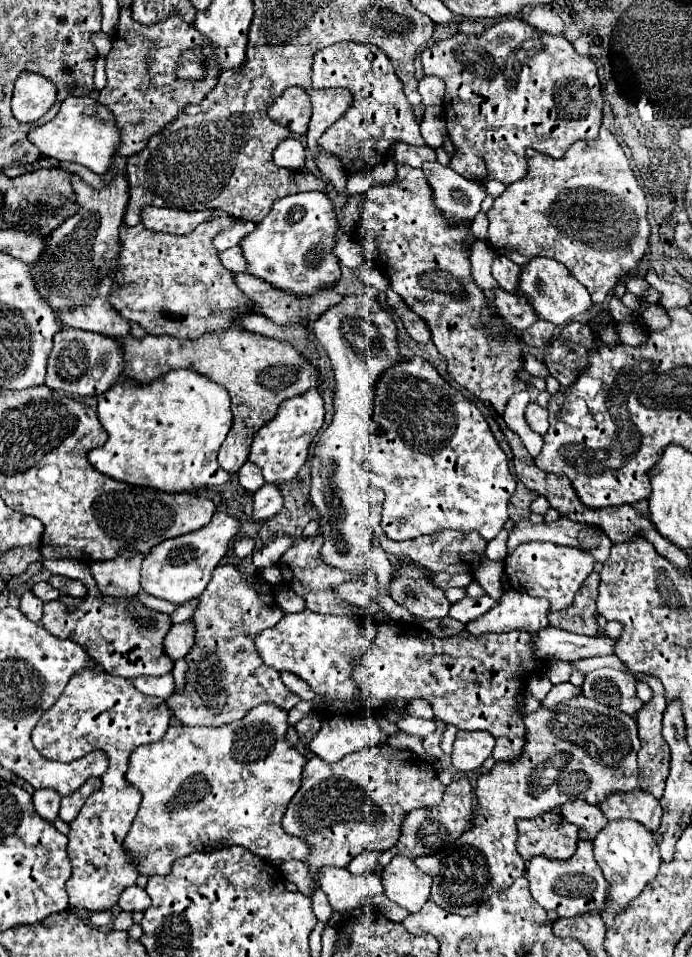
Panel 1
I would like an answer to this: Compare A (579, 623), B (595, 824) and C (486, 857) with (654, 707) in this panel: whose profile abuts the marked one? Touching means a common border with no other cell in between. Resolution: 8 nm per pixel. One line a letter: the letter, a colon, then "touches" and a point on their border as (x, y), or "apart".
A: apart
B: apart
C: touches (638, 751)

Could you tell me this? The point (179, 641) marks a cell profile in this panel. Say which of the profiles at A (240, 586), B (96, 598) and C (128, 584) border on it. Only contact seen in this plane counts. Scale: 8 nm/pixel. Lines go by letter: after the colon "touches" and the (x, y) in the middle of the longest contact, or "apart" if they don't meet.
A: touches (194, 637)
B: touches (164, 645)
C: apart

